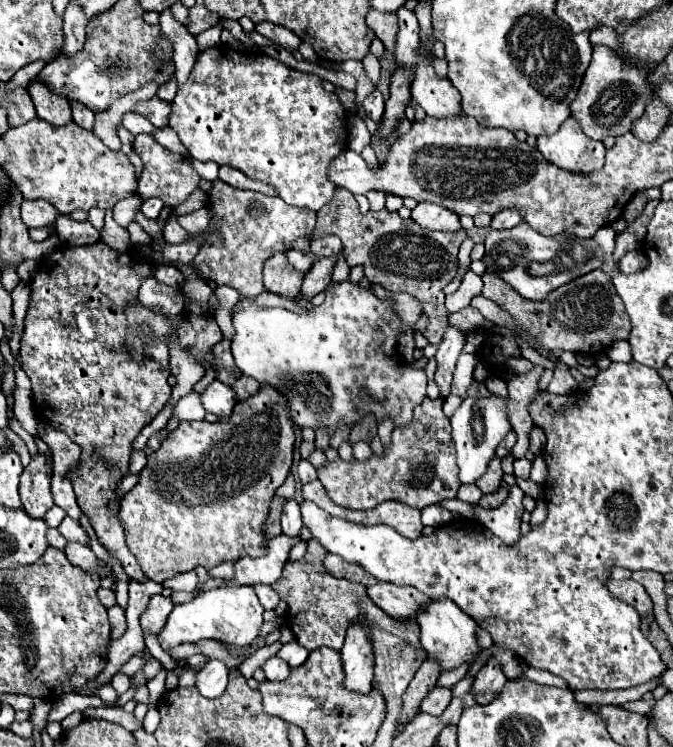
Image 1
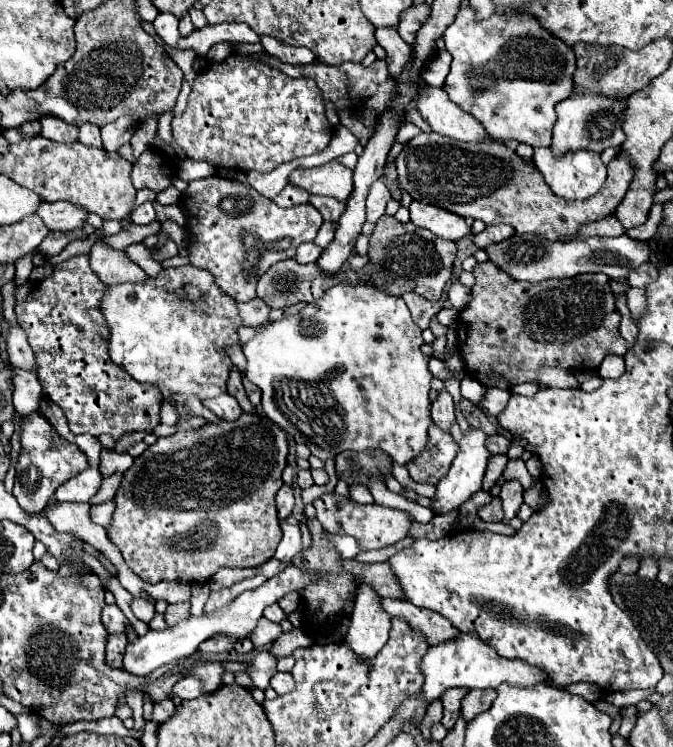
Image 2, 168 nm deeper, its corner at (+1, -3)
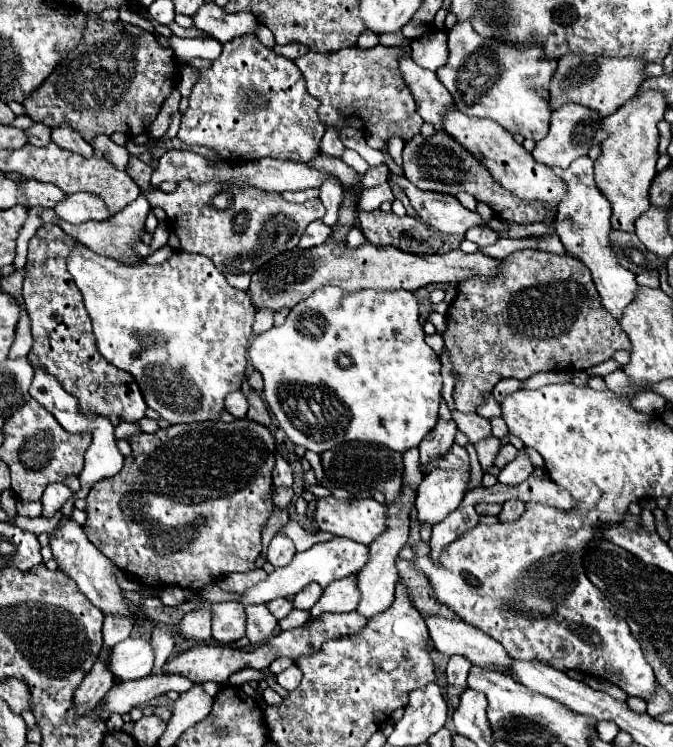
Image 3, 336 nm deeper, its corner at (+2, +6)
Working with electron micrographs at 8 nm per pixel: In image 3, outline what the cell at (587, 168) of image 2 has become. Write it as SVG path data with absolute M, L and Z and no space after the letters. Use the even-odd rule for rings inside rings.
M578 157L576 161L572 161L568 169L556 167L554 173L568 185L568 193L558 207L556 233L564 243L568 255L572 255L574 259L578 259L582 265L590 269L592 281L598 289L604 309L618 321L620 313L624 313L624 309L636 299L638 283L636 283L636 275L624 269L622 265L618 265L616 255L612 253L610 239L608 239L608 233L612 229L610 227L612 211L610 211L610 203L594 183L594 161L590 157Z

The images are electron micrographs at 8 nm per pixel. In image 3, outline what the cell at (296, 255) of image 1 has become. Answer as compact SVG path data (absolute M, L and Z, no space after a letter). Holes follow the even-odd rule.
M320 219L312 221L300 239L300 247L308 249L312 245L322 245L330 235L332 235L332 229L328 225L324 225Z

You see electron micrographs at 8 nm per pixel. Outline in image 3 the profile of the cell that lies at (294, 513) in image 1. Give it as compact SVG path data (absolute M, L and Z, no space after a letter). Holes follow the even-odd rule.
M276 535L276 537L270 541L266 559L268 559L268 563L272 563L274 567L284 567L284 565L288 565L288 563L292 561L294 553L296 553L294 543L292 543L288 537L284 537L284 535Z

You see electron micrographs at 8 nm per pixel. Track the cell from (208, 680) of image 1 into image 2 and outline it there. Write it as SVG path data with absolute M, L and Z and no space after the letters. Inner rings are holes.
M183 676L175 686L173 686L173 692L171 696L179 696L183 700L191 700L191 698L199 698L203 696L203 686L201 686L201 680L199 678L193 678L193 676Z

